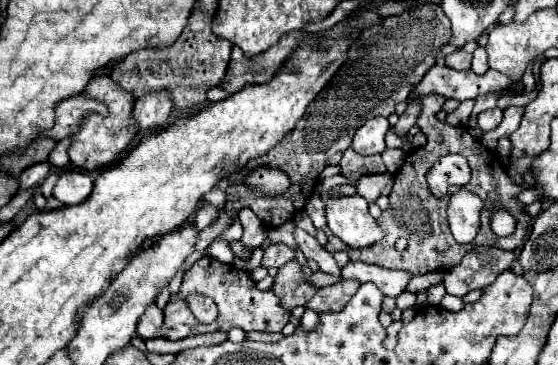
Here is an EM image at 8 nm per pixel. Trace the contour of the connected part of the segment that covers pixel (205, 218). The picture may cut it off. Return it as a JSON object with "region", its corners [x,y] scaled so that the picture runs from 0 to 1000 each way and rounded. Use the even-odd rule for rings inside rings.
{"region":[[[369,556],[366,564],[355,575],[348,616],[353,622],[353,636],[362,633],[366,625],[373,622],[384,597],[391,589],[391,578],[384,564]]]}

